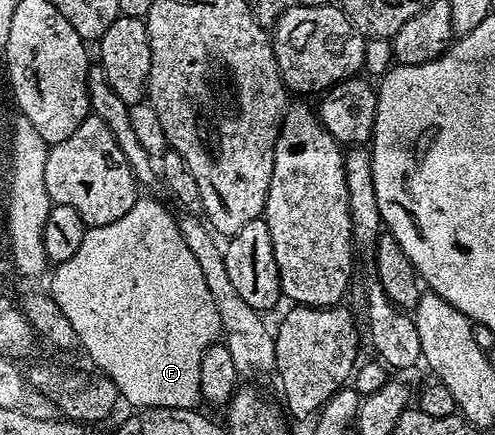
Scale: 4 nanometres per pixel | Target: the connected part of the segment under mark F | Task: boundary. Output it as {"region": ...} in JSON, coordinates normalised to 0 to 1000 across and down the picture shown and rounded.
{"region":[[[277,455],[275,469],[238,508],[222,508],[222,517],[204,522],[178,522],[170,533],[166,563],[158,563],[158,582],[141,591],[141,600],[119,607],[105,632],[105,660],[101,676],[105,690],[133,720],[133,738],[149,747],[154,786],[174,814],[186,823],[186,834],[196,855],[216,862],[216,867],[236,887],[240,915],[253,926],[269,926],[269,938],[289,940],[295,936],[378,936],[382,940],[398,933],[404,917],[404,841],[408,821],[418,798],[428,795],[446,777],[444,731],[440,710],[432,701],[432,683],[424,683],[424,664],[416,664],[416,637],[408,637],[408,618],[400,611],[400,600],[392,600],[392,582],[376,572],[376,554],[364,533],[358,497],[347,497],[327,469],[315,457]]]}

